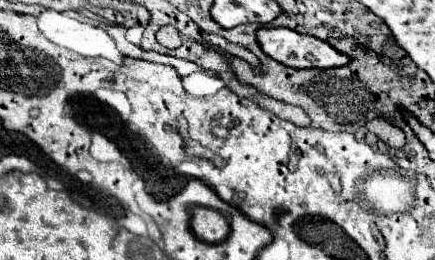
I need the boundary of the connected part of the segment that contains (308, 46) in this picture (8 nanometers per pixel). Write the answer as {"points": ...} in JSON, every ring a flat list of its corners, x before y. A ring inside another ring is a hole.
{"points":[[259,28,257,40,265,54,291,68,339,68,347,66,351,58,335,50,325,40,309,34,299,34,291,28]]}

